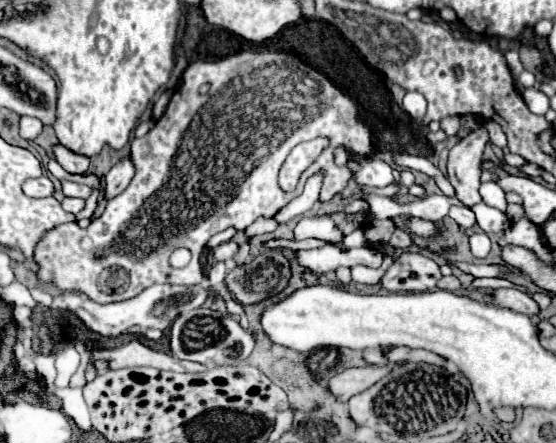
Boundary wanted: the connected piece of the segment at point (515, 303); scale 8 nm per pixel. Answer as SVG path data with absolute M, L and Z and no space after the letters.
M498 289L498 291L494 291L492 297L494 297L494 305L508 307L508 309L514 309L518 313L524 313L524 315L530 315L530 317L540 313L538 303L526 291L520 291L520 289Z

